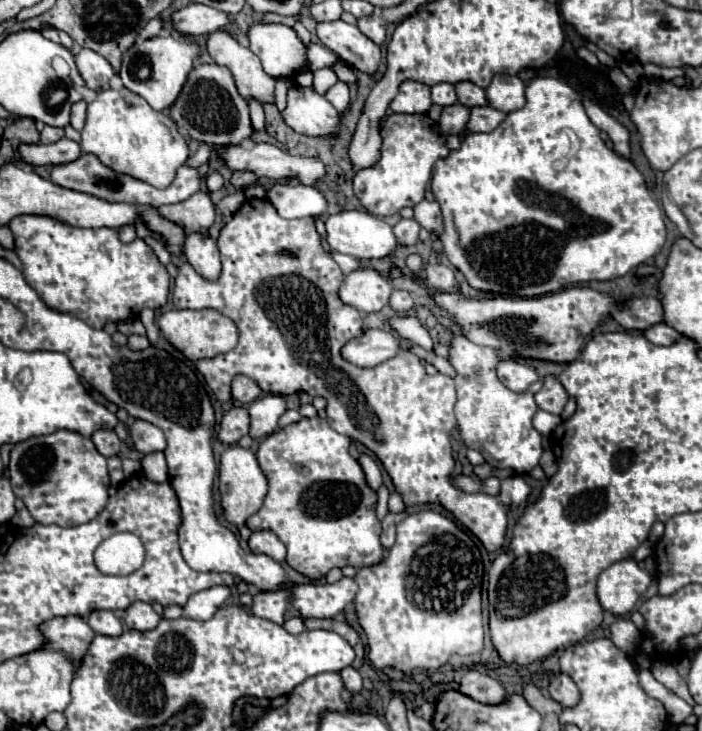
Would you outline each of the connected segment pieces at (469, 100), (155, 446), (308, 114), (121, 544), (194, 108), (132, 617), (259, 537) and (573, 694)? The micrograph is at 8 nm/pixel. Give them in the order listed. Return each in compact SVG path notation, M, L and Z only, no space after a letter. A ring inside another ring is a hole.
M457 82L455 84L455 92L457 92L457 102L473 108L473 106L485 106L487 98L485 98L485 90L475 86L473 82Z
M135 420L131 426L131 440L135 448L143 454L155 452L155 450L165 450L165 434L161 428L145 422L145 420Z
M299 84L289 88L287 108L281 116L289 128L305 136L329 136L339 126L339 112L333 104L325 96L313 92L313 88Z
M119 532L103 540L93 552L95 566L103 574L131 574L145 560L143 542L131 532Z
M197 64L187 82L177 96L175 104L169 108L169 116L177 122L183 134L191 136L197 142L205 142L209 146L235 146L245 138L253 136L253 126L249 118L249 104L237 92L233 74L219 64Z
M135 602L125 612L125 624L139 632L153 630L159 624L159 620L161 618L155 614L151 604L147 604L147 602Z
M271 530L253 532L251 538L249 538L249 548L255 554L267 554L267 556L275 558L277 562L283 562L285 556L287 556L285 544Z
M563 672L551 676L547 690L549 690L549 696L557 700L561 706L569 708L569 706L575 706L575 702L579 702L579 690L575 682Z

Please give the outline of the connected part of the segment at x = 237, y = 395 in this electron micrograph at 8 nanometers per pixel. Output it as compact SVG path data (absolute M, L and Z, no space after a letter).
M237 376L233 380L233 400L241 402L241 404L251 404L253 400L257 400L261 396L261 388L257 386L255 380L247 378L247 376Z

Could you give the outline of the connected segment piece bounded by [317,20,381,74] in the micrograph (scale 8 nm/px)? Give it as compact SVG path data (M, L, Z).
M343 20L319 22L317 38L323 46L333 50L345 64L373 74L381 60L381 50L375 42L371 42L365 34L359 32L357 26L347 24Z

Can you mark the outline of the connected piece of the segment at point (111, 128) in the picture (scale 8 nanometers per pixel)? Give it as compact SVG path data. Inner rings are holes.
M103 88L87 106L85 128L81 130L81 150L95 154L105 166L143 178L151 186L169 186L175 178L175 170L187 160L189 148L179 134L175 122L165 114L153 110L139 94L121 88Z

